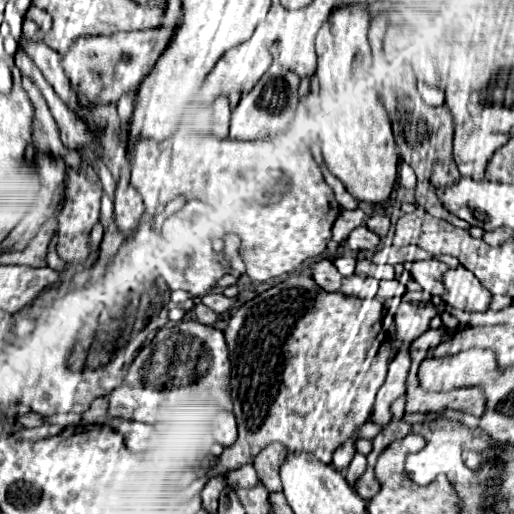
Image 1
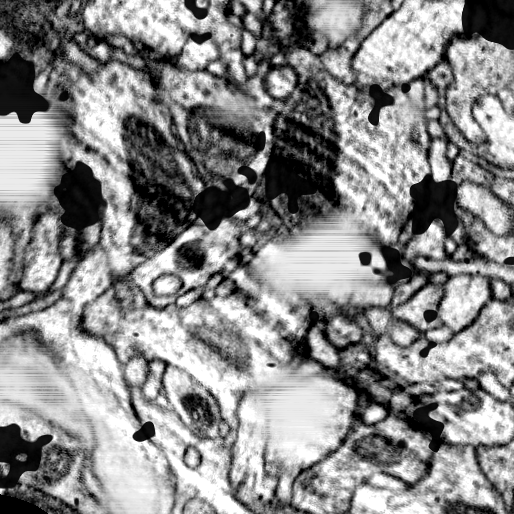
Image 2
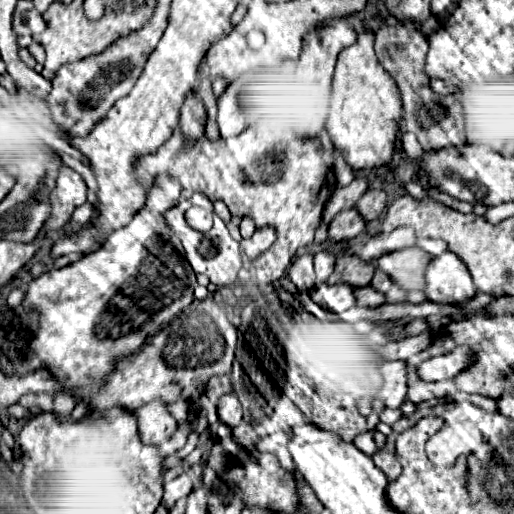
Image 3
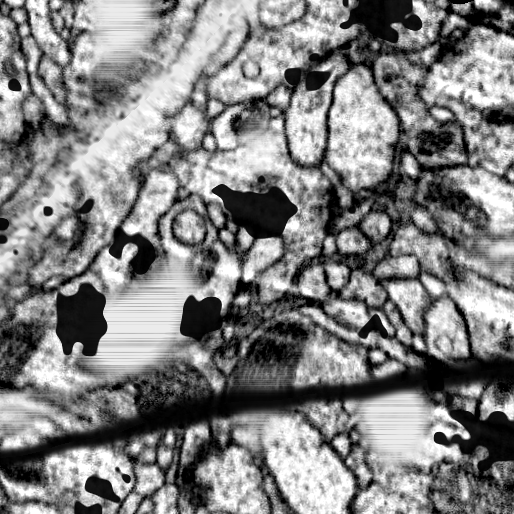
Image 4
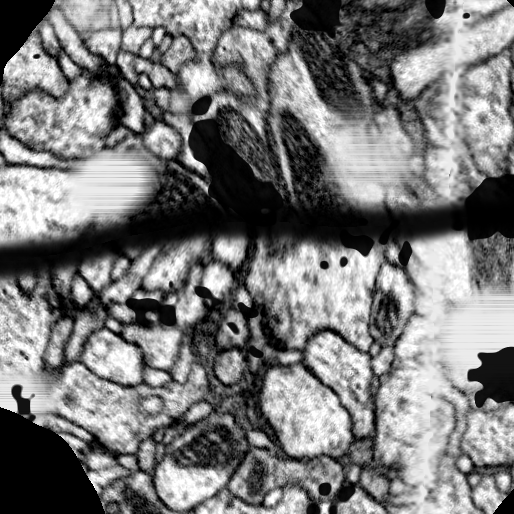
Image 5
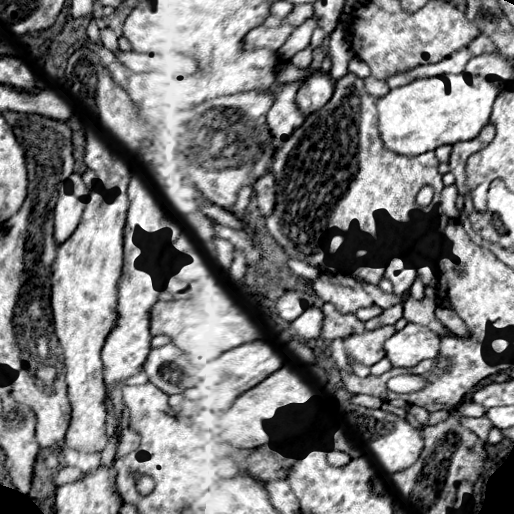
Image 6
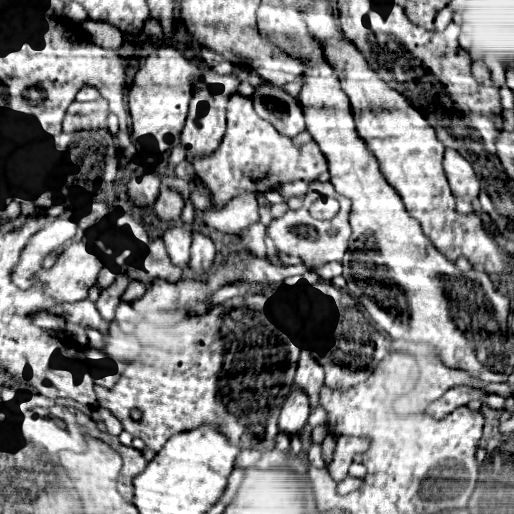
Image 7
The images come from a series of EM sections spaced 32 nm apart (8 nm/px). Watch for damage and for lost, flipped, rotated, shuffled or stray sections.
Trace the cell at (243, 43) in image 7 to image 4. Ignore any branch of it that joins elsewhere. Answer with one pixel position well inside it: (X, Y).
(285, 54)

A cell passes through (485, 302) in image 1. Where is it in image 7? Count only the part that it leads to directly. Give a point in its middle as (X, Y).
(76, 269)

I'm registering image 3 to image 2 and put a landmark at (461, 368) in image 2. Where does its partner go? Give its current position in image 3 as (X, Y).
(465, 222)

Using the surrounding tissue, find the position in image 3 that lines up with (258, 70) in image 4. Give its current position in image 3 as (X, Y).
(262, 39)

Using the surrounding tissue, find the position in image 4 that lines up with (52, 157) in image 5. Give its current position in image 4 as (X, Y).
(262, 480)

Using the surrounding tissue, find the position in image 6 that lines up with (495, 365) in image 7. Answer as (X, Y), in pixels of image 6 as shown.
(87, 64)

